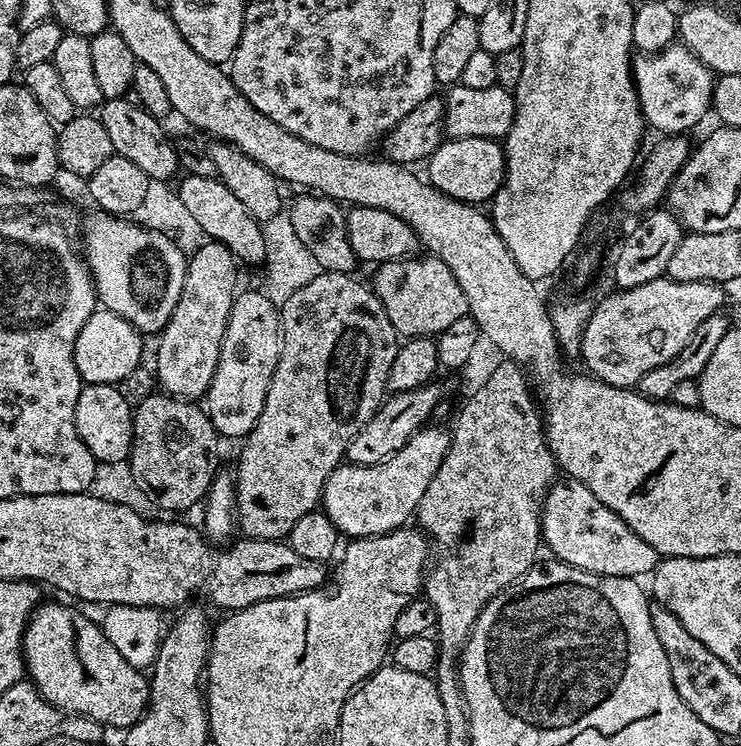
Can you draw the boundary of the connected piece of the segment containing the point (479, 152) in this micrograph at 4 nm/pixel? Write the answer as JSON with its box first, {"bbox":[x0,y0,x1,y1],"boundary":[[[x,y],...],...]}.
{"bbox":[426,136,504,206],"boundary":[[[486,136],[448,138],[426,161],[426,179],[432,187],[450,200],[484,206],[504,184],[504,149],[501,141]]]}

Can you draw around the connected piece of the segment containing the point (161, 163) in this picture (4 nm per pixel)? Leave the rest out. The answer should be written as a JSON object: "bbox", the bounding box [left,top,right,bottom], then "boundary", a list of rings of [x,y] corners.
{"bbox":[98,98,181,180],"boundary":[[[128,98],[105,100],[99,109],[98,118],[102,126],[106,126],[106,135],[110,137],[113,153],[136,163],[148,175],[149,180],[168,180],[175,172],[181,171],[173,137],[168,137],[164,133],[165,125],[139,104]]]}

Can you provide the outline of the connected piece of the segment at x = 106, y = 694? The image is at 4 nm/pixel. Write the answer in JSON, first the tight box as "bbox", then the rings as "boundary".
{"bbox":[24,602,149,730],"boundary":[[[44,602],[32,613],[24,629],[24,666],[40,697],[63,712],[89,716],[119,730],[131,728],[144,717],[149,677],[122,658],[97,621],[64,604]]]}

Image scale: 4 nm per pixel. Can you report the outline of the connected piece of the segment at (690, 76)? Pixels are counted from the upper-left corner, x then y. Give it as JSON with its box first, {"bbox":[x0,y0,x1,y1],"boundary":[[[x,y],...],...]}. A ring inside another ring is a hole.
{"bbox":[632,42,714,136],"boundary":[[[673,42],[652,55],[637,55],[632,66],[632,78],[649,129],[657,128],[664,136],[688,134],[695,124],[703,122],[704,115],[709,115],[714,73],[683,43]]]}

